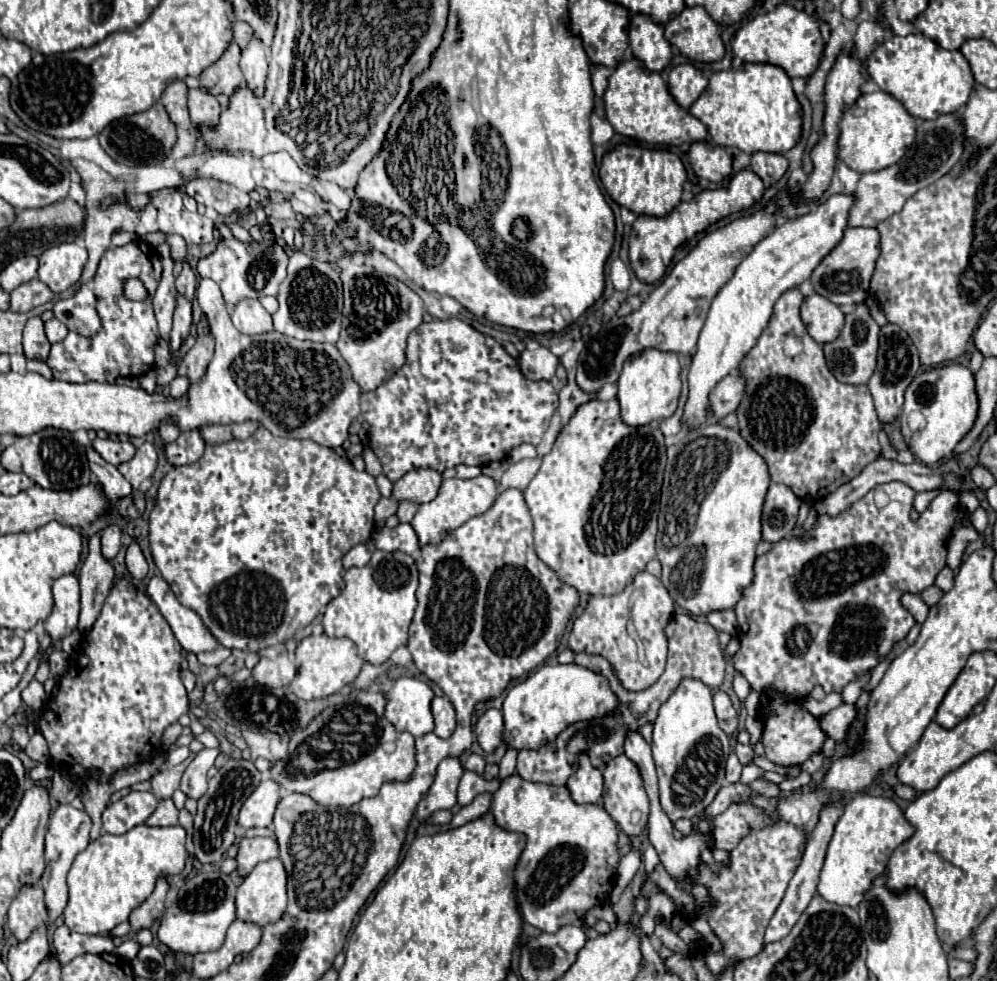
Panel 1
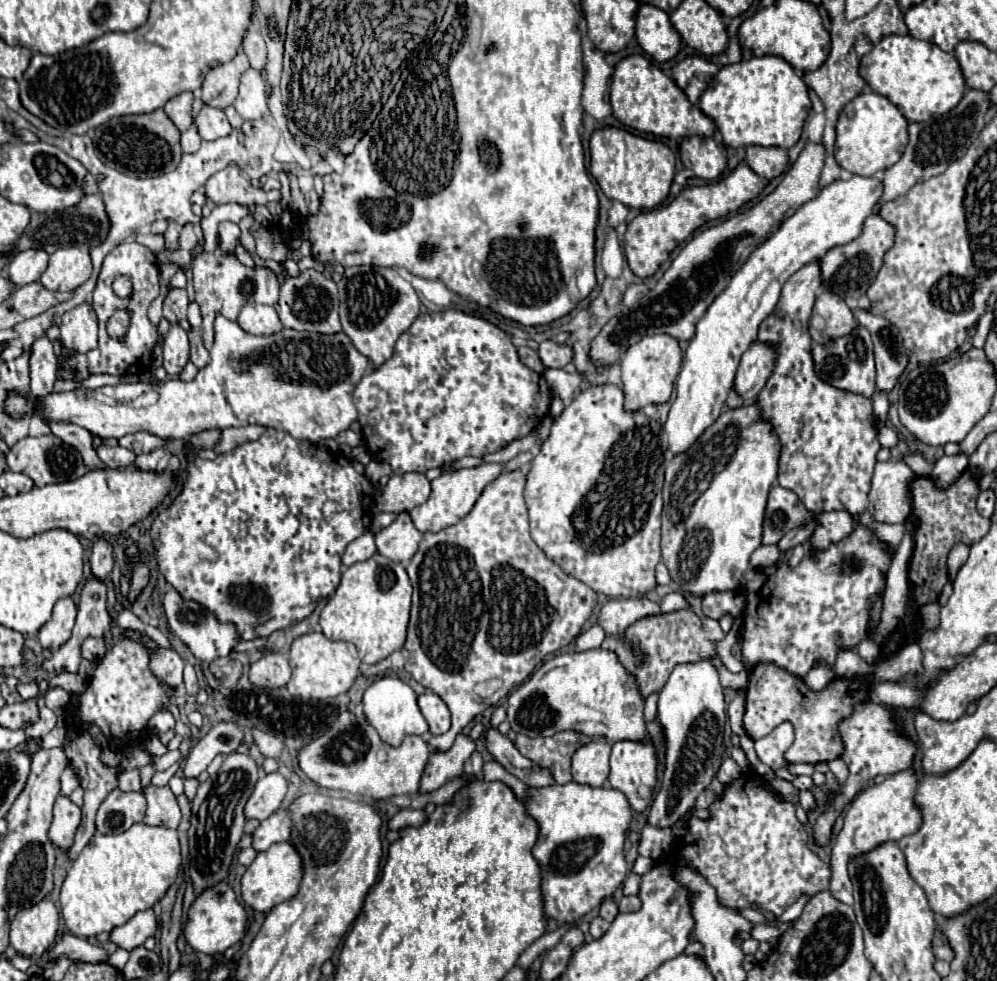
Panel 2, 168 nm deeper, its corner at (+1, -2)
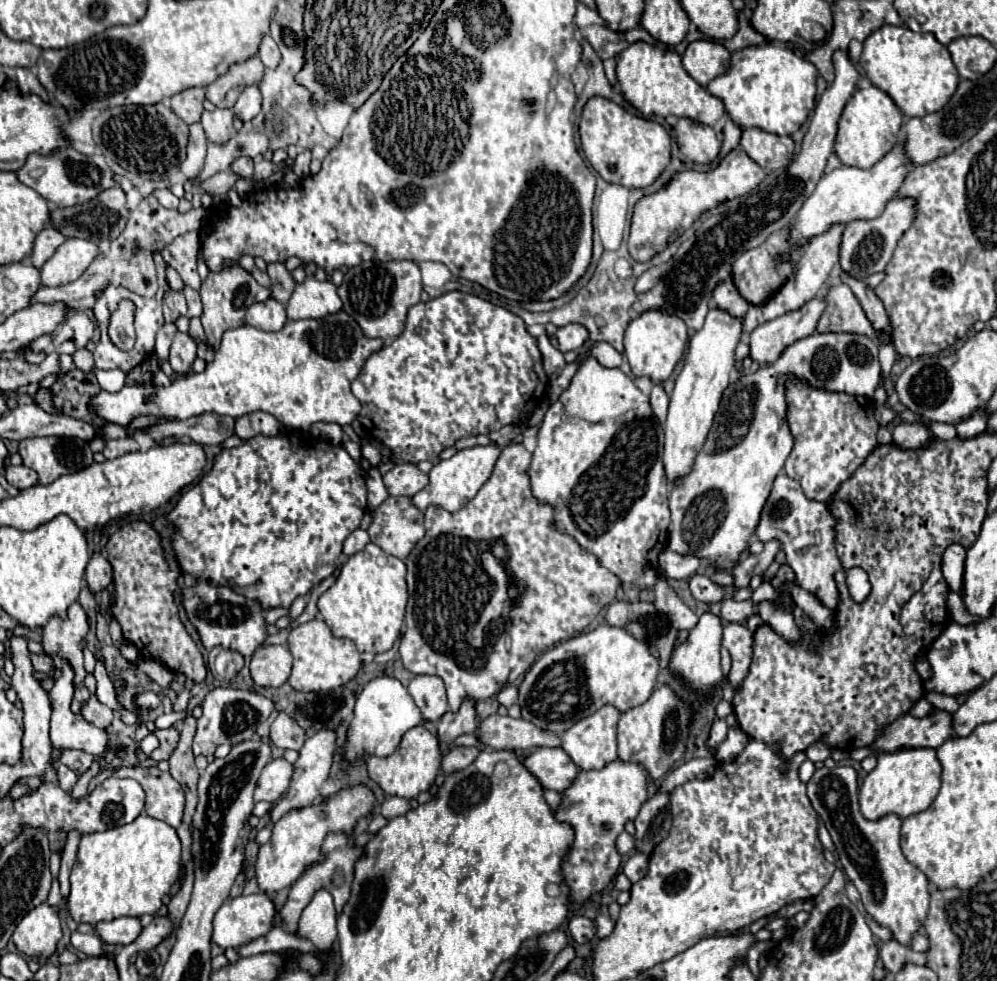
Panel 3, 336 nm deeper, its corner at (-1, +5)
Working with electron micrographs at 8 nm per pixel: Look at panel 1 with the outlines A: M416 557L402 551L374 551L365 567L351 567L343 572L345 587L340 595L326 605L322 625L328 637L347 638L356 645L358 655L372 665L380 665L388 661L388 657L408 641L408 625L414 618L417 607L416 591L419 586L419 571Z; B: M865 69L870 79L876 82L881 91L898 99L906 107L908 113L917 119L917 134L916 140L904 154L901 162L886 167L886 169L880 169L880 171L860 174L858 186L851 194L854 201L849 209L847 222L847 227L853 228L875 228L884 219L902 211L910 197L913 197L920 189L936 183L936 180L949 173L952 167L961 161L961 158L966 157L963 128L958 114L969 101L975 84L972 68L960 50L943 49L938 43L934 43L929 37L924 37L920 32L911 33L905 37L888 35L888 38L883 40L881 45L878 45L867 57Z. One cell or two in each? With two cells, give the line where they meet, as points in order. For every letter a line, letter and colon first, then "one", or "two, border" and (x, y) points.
A: one
B: two, border (957, 115), (955, 113), (948, 113), (941, 114), (933, 119), (917, 120)

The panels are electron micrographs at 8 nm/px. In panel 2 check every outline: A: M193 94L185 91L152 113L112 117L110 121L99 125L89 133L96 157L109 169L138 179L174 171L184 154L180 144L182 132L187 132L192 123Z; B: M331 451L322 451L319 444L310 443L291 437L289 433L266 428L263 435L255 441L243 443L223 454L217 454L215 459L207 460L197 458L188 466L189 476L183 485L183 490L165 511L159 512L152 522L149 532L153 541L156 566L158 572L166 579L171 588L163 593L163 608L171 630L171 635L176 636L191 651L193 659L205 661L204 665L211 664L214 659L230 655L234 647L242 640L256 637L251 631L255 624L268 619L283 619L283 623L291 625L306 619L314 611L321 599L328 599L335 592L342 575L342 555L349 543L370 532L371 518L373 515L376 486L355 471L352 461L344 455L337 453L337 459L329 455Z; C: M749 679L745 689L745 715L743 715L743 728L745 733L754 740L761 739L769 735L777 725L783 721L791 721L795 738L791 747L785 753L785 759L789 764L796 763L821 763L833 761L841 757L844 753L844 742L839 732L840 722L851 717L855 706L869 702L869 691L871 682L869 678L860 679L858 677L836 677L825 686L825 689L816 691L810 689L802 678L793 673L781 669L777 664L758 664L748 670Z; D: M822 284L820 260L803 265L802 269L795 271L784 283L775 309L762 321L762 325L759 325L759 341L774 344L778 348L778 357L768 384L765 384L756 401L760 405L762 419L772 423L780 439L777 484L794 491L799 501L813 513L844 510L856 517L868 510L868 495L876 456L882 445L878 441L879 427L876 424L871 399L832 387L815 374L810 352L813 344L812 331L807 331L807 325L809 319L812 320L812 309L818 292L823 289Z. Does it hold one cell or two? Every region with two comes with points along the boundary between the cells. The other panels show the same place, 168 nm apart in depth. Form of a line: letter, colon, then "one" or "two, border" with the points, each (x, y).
A: two, border (162, 107), (168, 118), (181, 132)
B: two, border (171, 587), (187, 600), (195, 600), (208, 608), (220, 620), (230, 621), (242, 639)
C: one
D: one

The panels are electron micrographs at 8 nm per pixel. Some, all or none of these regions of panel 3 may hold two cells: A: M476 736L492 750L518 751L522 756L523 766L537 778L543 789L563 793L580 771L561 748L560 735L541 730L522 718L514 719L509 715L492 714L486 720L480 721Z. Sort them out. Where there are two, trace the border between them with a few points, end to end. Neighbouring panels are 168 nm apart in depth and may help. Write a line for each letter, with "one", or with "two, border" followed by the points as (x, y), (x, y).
A: two, border (560, 747), (540, 746), (519, 752)

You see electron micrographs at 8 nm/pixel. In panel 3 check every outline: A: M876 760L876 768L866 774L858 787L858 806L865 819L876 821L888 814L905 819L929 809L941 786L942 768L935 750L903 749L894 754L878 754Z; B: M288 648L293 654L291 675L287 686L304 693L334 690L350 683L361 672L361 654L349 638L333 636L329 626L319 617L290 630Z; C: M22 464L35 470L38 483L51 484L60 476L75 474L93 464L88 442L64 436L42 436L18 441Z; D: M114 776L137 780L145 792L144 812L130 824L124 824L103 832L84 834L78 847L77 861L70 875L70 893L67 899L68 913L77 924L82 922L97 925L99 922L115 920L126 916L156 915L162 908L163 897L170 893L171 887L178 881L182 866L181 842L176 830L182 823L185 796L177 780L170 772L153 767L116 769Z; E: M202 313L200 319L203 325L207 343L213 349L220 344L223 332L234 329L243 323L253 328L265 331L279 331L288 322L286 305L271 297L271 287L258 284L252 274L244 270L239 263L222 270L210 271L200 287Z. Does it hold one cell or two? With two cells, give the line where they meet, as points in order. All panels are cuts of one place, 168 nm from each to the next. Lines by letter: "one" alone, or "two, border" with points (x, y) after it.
A: one
B: one
C: one
D: two, border (144, 812), (151, 817), (166, 821), (175, 829)
E: two, border (270, 297), (263, 301), (255, 301), (245, 311), (244, 322)

